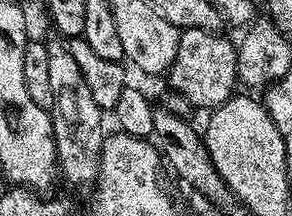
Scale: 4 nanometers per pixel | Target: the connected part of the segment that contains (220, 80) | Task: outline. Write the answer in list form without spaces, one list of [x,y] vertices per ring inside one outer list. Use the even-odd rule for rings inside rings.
[[[193,28],[182,31],[177,44],[177,56],[169,71],[170,89],[181,92],[197,108],[214,108],[229,101],[237,90],[239,51],[236,43],[222,38],[222,33]]]

